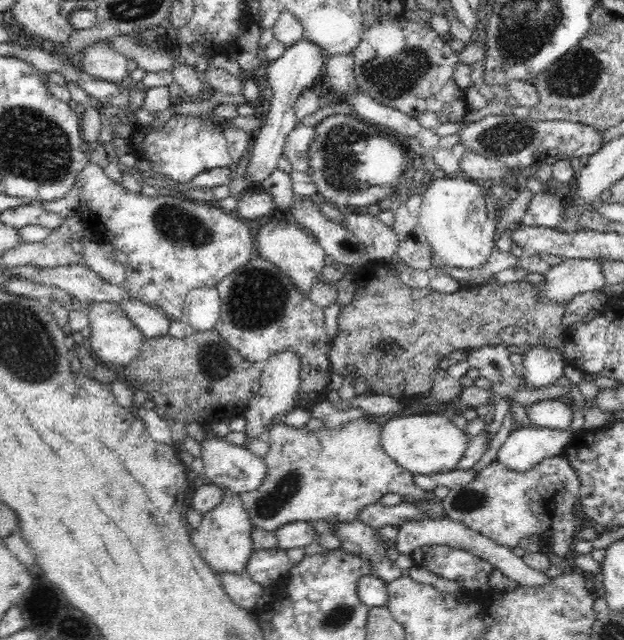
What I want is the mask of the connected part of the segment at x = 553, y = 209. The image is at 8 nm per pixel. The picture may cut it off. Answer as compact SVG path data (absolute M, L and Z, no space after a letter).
M541 191L528 201L522 223L531 227L555 229L561 223L564 207L561 200L553 194Z

